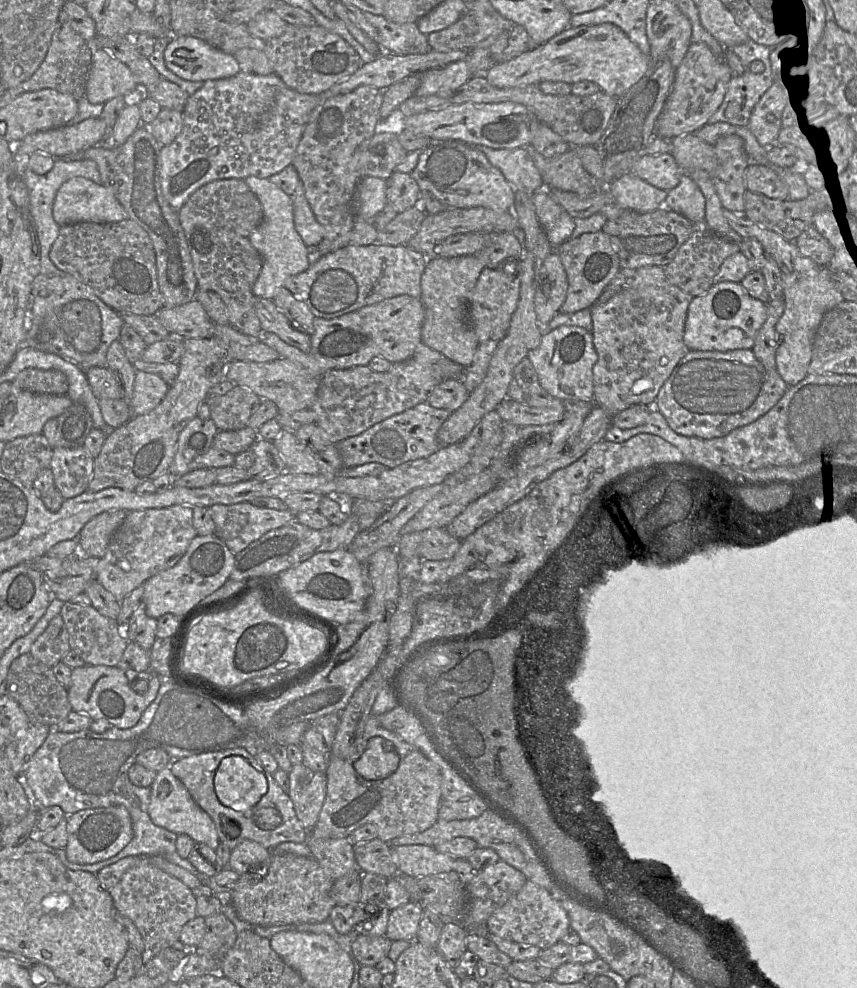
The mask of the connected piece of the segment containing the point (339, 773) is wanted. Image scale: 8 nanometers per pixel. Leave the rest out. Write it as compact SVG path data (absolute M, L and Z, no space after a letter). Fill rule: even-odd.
M371 714L363 735L355 742L354 754L342 759L328 755L326 769L326 795L316 825L310 837L318 839L347 838L357 828L374 824L378 838L389 843L394 838L423 832L438 819L441 797L441 773L439 767L420 750L407 743L396 733L381 726L379 715ZM380 736L391 741L400 756L396 770L379 780L367 780L354 769L353 763L360 756L369 738Z

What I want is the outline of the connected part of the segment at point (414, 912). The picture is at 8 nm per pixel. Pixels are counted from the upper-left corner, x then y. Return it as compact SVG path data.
M414 901L389 912L386 938L391 942L397 940L415 941L422 915L422 907Z

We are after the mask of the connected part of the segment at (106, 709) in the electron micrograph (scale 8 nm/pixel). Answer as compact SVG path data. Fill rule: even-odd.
M84 665L73 668L71 672L71 685L67 689L68 700L73 711L88 715L93 720L106 720L111 726L121 729L133 727L140 719L143 711L154 701L157 696L161 680L151 669L143 672L133 670L122 670L118 666ZM145 680L148 684L146 691L139 693L132 687L132 681Z

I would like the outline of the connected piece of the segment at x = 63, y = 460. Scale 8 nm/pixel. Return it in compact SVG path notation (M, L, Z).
M83 446L57 447L53 448L50 469L56 489L64 499L70 499L88 490L94 459Z

